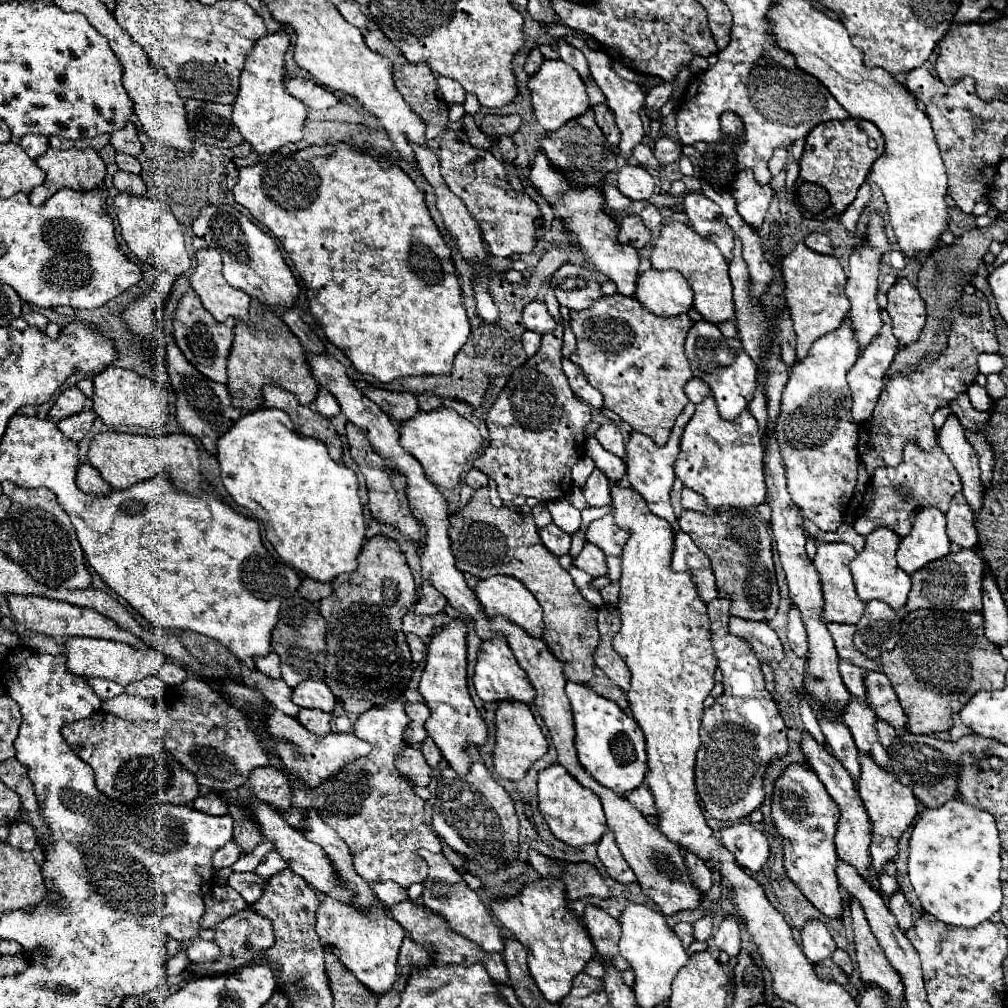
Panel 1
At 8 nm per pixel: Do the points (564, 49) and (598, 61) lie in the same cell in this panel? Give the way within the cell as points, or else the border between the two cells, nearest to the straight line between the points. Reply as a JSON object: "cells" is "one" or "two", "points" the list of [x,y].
{"cells":"two","points":[[563,38],[563,41],[576,47],[585,55],[593,80]]}

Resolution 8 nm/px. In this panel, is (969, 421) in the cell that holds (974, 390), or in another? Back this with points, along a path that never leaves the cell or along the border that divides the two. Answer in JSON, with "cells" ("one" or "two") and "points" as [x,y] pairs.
{"cells":"two","points":[[965,392],[968,395],[968,398],[970,399],[970,402],[973,405],[974,409],[987,412],[989,409],[993,408]]}

